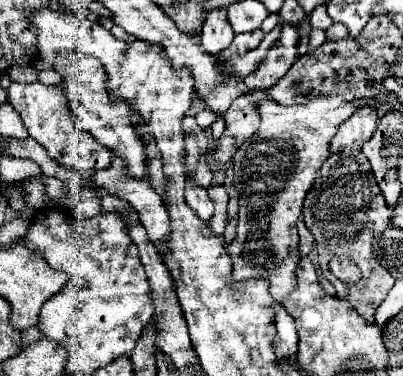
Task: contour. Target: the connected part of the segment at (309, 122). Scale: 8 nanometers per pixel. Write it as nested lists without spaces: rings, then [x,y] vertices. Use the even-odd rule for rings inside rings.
[[[335,93],[311,97],[303,105],[279,105],[273,99],[261,99],[257,103],[261,115],[261,127],[257,133],[245,141],[245,145],[233,155],[233,173],[235,173],[235,187],[239,191],[239,225],[237,237],[227,249],[227,255],[233,261],[233,279],[243,281],[249,277],[265,277],[271,283],[271,293],[275,301],[281,301],[281,295],[289,295],[297,287],[297,267],[301,261],[299,255],[299,233],[297,233],[297,219],[301,215],[303,203],[323,161],[331,153],[331,139],[337,133],[339,125],[353,115],[355,109],[371,105],[377,109],[381,103],[377,99],[355,99],[345,101]]]

